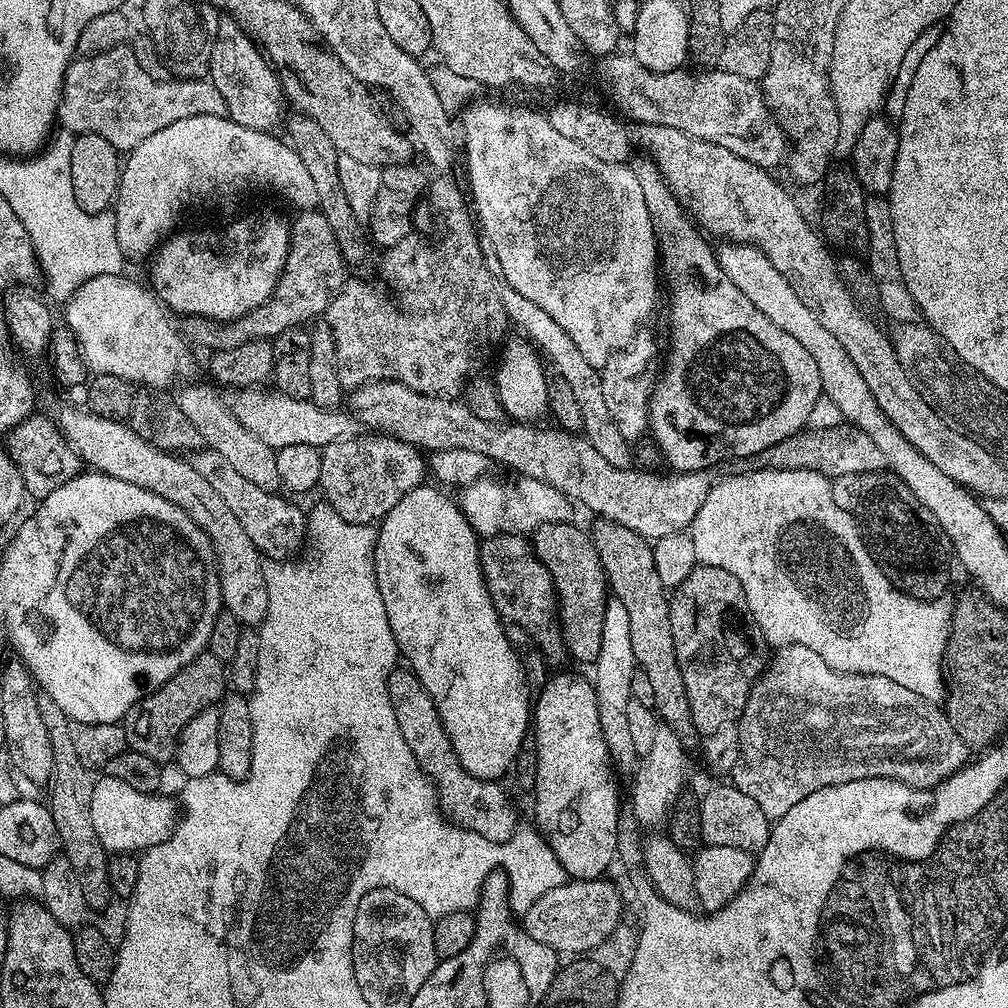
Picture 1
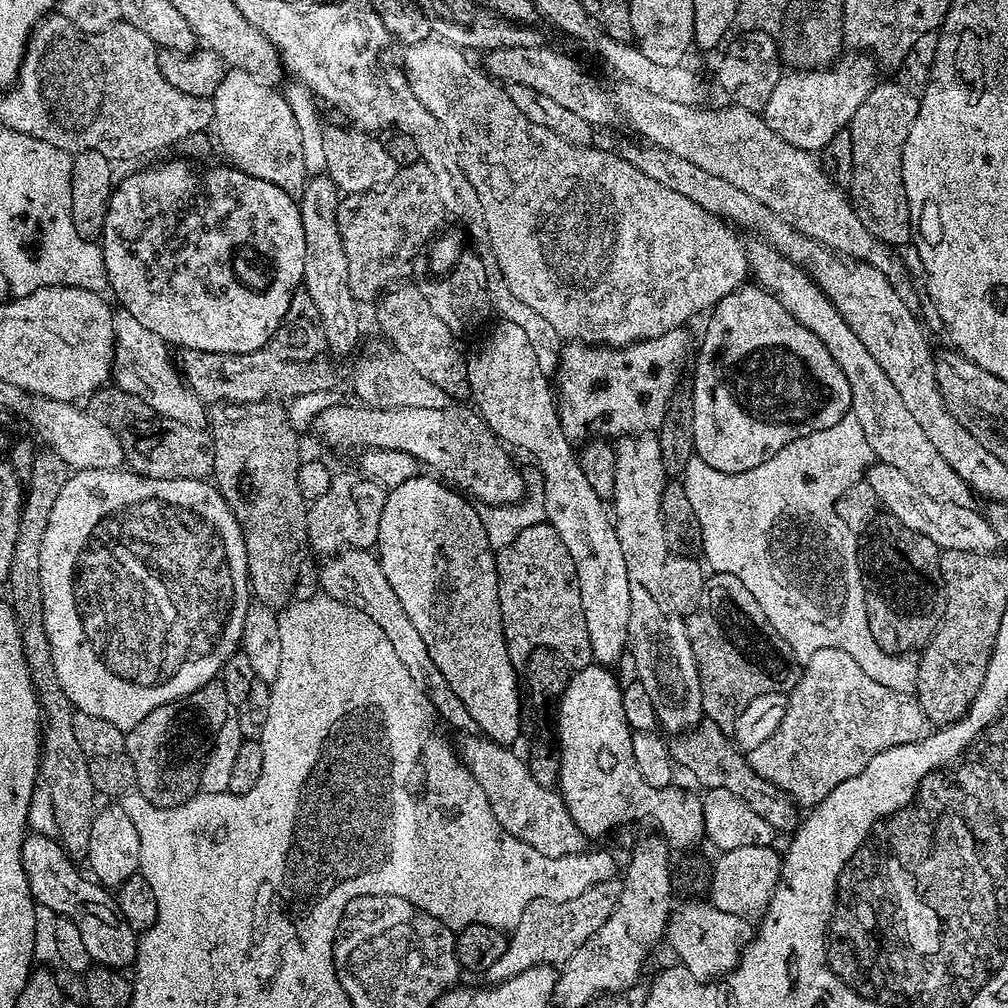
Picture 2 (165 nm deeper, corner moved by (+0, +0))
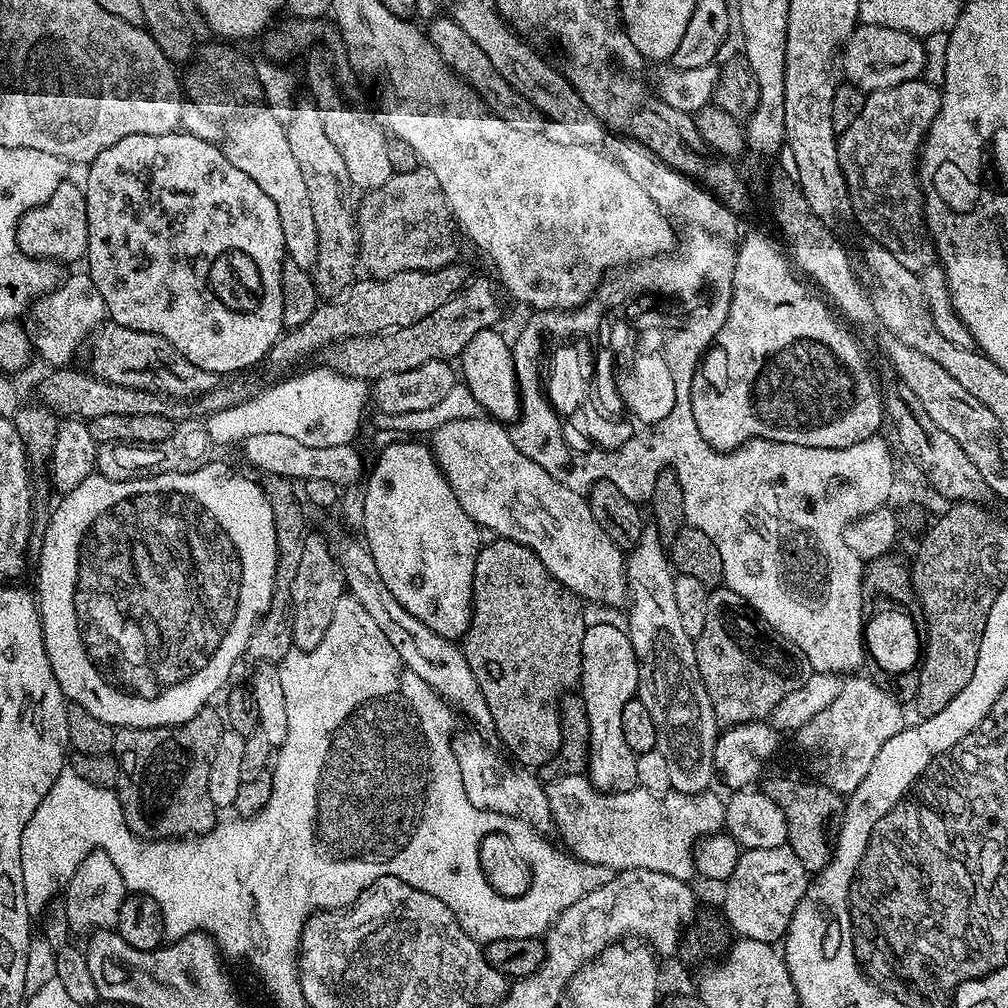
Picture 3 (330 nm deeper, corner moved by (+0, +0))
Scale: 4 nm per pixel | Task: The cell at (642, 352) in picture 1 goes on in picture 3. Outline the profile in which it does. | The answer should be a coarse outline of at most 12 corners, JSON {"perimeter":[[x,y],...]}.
{"perimeter":[[655,527],[627,553],[636,696],[672,791],[709,791],[718,721]]}

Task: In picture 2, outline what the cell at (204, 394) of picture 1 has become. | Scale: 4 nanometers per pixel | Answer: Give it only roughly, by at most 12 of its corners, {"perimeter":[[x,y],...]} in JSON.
{"perimeter":[[113,315],[115,387],[157,417],[208,424],[205,401],[170,346],[138,318]]}

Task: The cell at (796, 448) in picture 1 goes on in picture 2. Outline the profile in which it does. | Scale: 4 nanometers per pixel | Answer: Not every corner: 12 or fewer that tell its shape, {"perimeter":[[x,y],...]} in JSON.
{"perimeter":[[902,470],[866,473],[879,507],[944,552],[1001,547],[983,511],[922,494]]}

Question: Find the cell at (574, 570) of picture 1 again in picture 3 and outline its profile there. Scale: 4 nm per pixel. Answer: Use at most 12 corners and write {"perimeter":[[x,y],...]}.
{"perimeter":[[526,546],[476,555],[464,657],[511,759],[558,754],[580,597]]}

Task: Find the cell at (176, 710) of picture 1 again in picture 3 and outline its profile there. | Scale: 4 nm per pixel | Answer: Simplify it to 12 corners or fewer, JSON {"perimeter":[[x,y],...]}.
{"perimeter":[[226,720],[117,728],[133,836],[216,827],[210,762]]}

